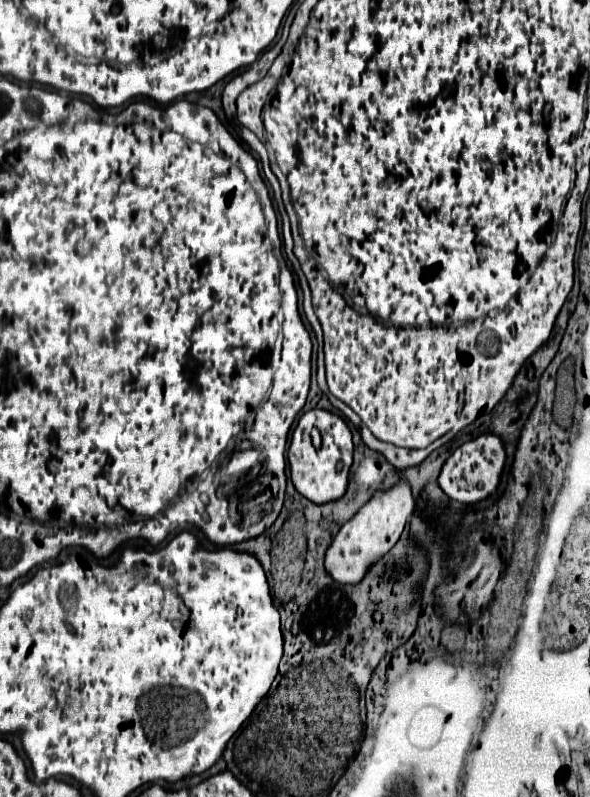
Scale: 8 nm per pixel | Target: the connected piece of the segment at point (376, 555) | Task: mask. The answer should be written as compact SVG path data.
M398 483L388 491L378 491L372 499L354 515L348 523L344 523L338 535L332 539L330 547L326 549L324 569L326 573L340 585L358 585L372 565L376 565L400 539L404 525L412 517L414 499L410 493L408 483Z

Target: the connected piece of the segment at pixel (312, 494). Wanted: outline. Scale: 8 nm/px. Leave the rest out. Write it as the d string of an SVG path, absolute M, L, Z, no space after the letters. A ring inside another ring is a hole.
M310 409L306 411L294 433L292 433L292 441L288 447L288 461L290 461L290 475L292 475L292 483L296 487L298 493L302 493L306 499L314 501L314 503L328 503L328 501L336 501L344 495L346 485L348 485L348 471L352 465L352 433L346 425L346 421L330 411L324 409ZM318 427L322 433L322 445L320 449L316 449L312 445L312 435L310 431Z

